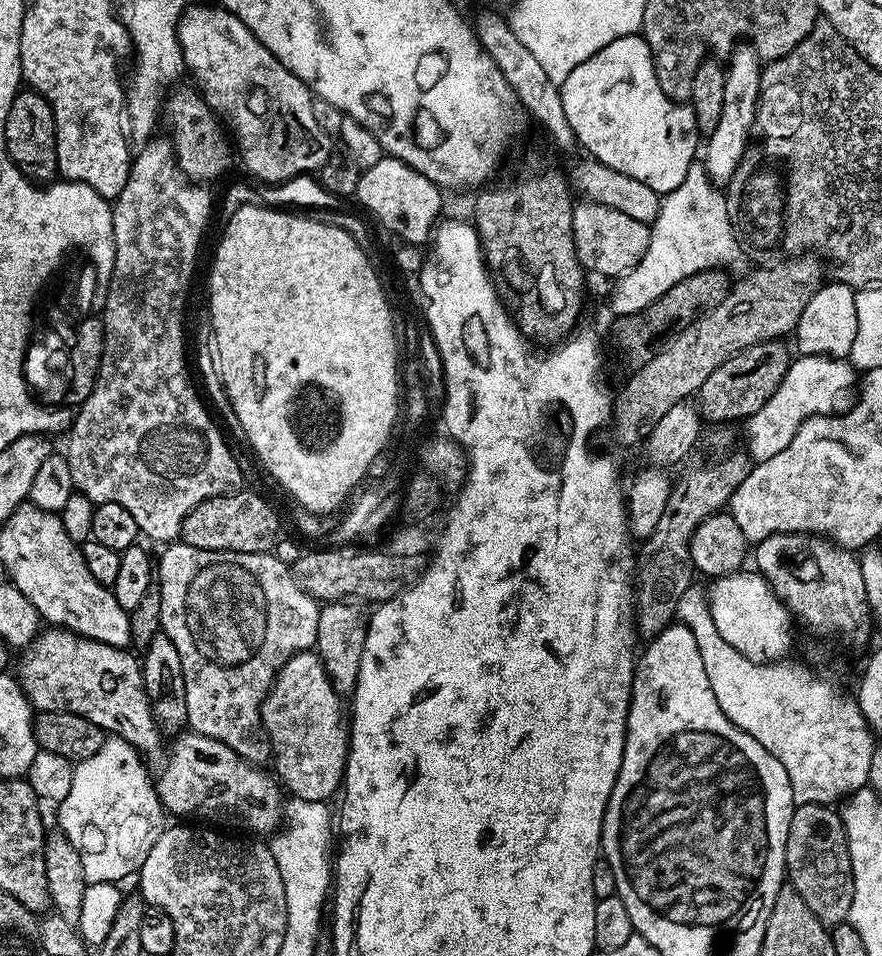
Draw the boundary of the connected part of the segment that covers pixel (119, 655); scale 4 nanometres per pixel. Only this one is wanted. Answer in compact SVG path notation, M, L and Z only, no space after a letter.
M50 626L37 633L33 643L20 655L16 677L29 704L36 712L74 713L79 717L92 719L92 712L100 712L104 708L104 716L120 716L124 708L152 708L146 694L144 673L141 661L129 649L114 647L113 644L100 643L96 639L72 632L68 628Z

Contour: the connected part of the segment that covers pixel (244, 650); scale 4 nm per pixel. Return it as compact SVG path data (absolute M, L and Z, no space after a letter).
M172 542L168 548L158 556L158 583L162 594L162 614L160 615L160 626L163 635L174 642L174 650L178 650L178 658L182 658L182 674L186 678L186 714L188 715L187 727L197 732L200 736L214 738L230 750L238 753L243 760L249 760L257 766L267 765L272 756L272 745L268 742L268 733L264 731L264 723L260 718L260 707L264 705L264 698L268 695L268 689L272 687L276 673L280 667L299 652L306 652L316 647L316 635L318 634L318 614L321 605L308 596L296 582L292 569L286 563L283 564L278 557L267 552L215 552L214 550L202 550L183 542Z

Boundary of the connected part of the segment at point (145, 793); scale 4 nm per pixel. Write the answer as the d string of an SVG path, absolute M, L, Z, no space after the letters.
M109 735L98 754L75 765L74 783L70 785L70 794L66 794L66 798L58 805L59 831L63 832L80 852L88 884L116 884L127 876L135 877L146 862L146 854L150 854L154 842L165 827L163 816L166 816L166 809L160 802L160 795L156 793L153 777L148 777L148 772L140 761L140 755L138 749L121 735Z

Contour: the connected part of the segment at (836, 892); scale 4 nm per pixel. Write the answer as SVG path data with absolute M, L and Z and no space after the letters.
M796 804L793 807L784 867L787 883L798 890L798 894L802 894L802 902L814 910L824 925L847 921L854 898L854 882L844 821L835 807L827 804Z

